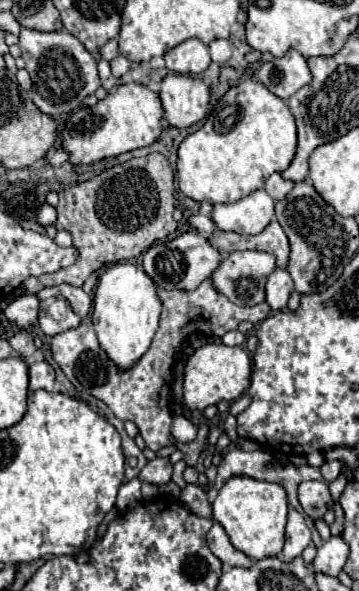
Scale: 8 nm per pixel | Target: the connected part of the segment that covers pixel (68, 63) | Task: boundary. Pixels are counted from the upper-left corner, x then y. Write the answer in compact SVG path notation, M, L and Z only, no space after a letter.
M22 28L20 42L22 58L26 62L26 70L32 78L34 88L30 90L32 102L50 116L70 114L82 106L82 100L88 94L94 94L100 86L96 60L84 48L84 44L68 32L38 32Z

